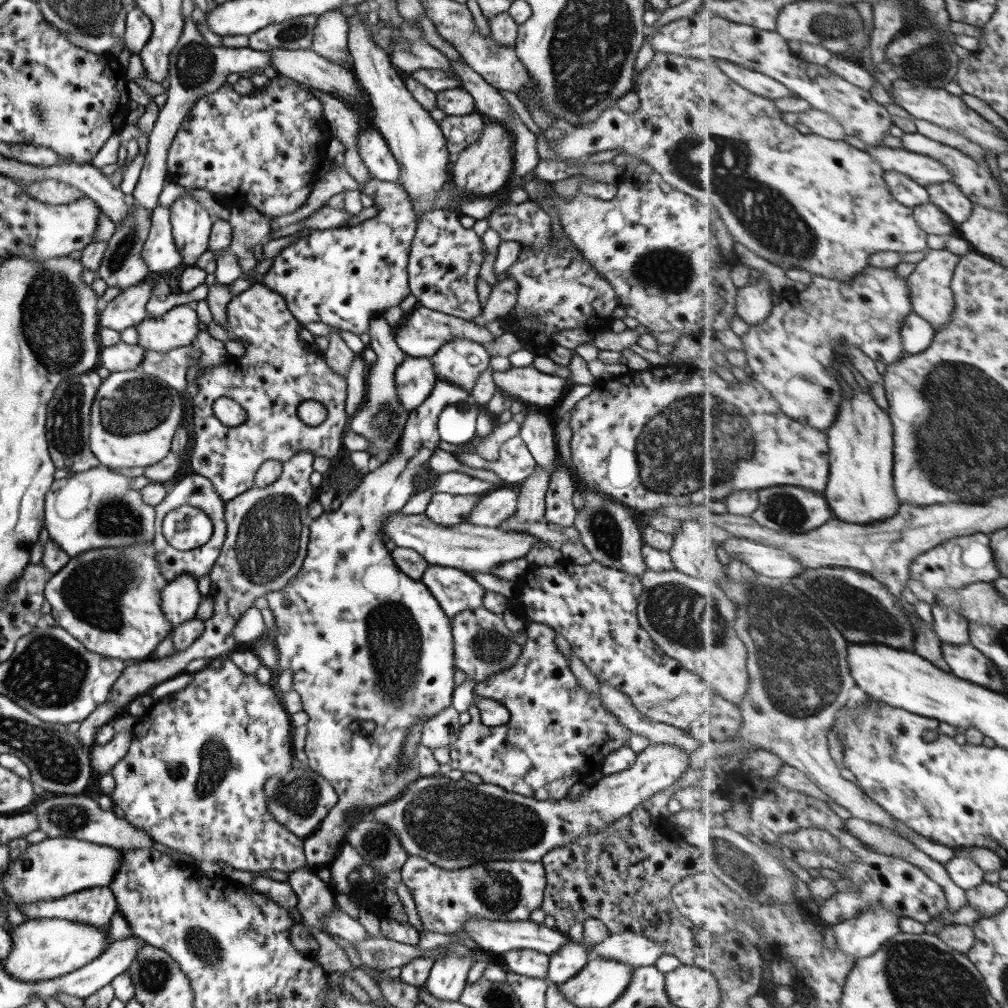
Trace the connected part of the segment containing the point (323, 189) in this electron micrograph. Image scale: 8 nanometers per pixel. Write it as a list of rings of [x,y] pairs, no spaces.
[[[336,164],[334,169],[328,171],[315,183],[307,203],[300,206],[298,211],[272,219],[271,230],[276,231],[306,220],[322,209],[322,206],[327,206],[328,199],[334,194],[348,190],[359,190],[359,182],[354,180],[344,167]]]

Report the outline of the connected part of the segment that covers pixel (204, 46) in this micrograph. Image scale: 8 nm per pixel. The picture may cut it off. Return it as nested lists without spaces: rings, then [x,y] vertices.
[[[191,18],[186,19],[182,34],[176,46],[169,52],[170,87],[167,90],[168,100],[159,109],[159,117],[150,132],[148,152],[136,183],[130,201],[138,204],[140,208],[154,210],[158,202],[158,196],[165,185],[167,170],[167,155],[176,137],[178,129],[184,121],[184,117],[190,113],[192,106],[200,98],[216,92],[220,86],[226,84],[227,78],[232,73],[263,72],[264,68],[271,66],[271,54],[266,51],[251,49],[250,47],[229,48],[212,46],[205,42],[201,32],[198,32],[197,24]]]

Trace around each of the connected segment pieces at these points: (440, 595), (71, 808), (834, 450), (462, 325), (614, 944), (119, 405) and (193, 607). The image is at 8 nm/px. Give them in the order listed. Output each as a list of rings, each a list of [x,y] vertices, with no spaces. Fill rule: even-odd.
[[[429,565],[420,581],[436,598],[448,620],[469,608],[482,607],[487,594],[468,573],[448,566]]]
[[[55,795],[40,802],[33,810],[36,813],[39,830],[48,838],[74,838],[102,844],[117,849],[152,849],[155,841],[126,820],[115,807],[103,810],[98,802],[85,795]]]
[[[858,387],[858,390],[854,390],[854,396],[847,397],[847,399],[842,403],[841,411],[837,421],[832,425],[827,433],[829,434],[829,440],[831,445],[831,480],[828,488],[824,491],[833,511],[835,512],[836,518],[844,520],[846,522],[851,522],[852,524],[875,524],[888,520],[898,516],[900,514],[901,508],[903,507],[903,500],[900,498],[897,492],[897,484],[895,481],[895,464],[896,464],[896,449],[895,449],[895,421],[891,417],[890,411],[886,411],[879,404],[879,401],[875,399],[875,395],[871,393],[865,393],[866,390],[863,387]]]
[[[420,306],[418,309],[413,309],[406,315],[406,323],[400,325],[395,330],[395,339],[397,345],[402,352],[408,357],[432,357],[444,344],[454,340],[455,338],[465,338],[466,340],[473,340],[480,344],[489,344],[495,338],[492,332],[488,331],[486,327],[477,325],[476,321],[469,321],[458,318],[457,316],[450,316],[437,310],[430,310],[425,306]]]
[[[630,931],[611,933],[602,942],[595,944],[596,956],[618,960],[634,967],[652,966],[665,954],[661,944]]]
[[[128,370],[124,372],[110,373],[107,379],[101,381],[101,385],[96,393],[96,398],[91,406],[91,428],[89,429],[89,447],[93,452],[93,455],[99,460],[100,465],[107,466],[108,468],[134,468],[134,466],[140,466],[140,468],[147,467],[148,465],[155,465],[159,463],[163,458],[168,456],[171,451],[171,442],[173,436],[176,434],[179,425],[182,422],[184,416],[184,408],[182,408],[182,398],[184,393],[172,388],[154,375],[147,375],[142,370]]]
[[[180,575],[162,591],[161,613],[174,630],[196,615],[201,600],[198,581],[190,575]]]

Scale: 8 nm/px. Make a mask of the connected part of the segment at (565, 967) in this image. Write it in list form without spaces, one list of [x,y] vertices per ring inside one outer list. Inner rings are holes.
[[[578,942],[565,944],[548,956],[547,980],[563,983],[576,976],[590,960],[587,950]]]

